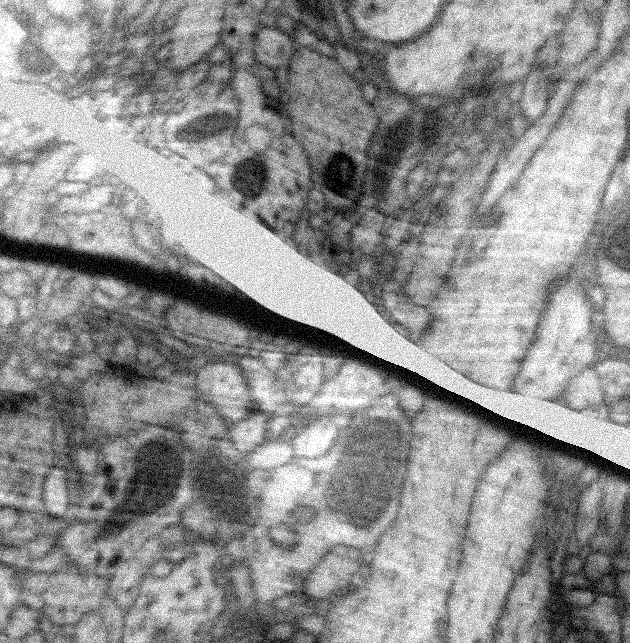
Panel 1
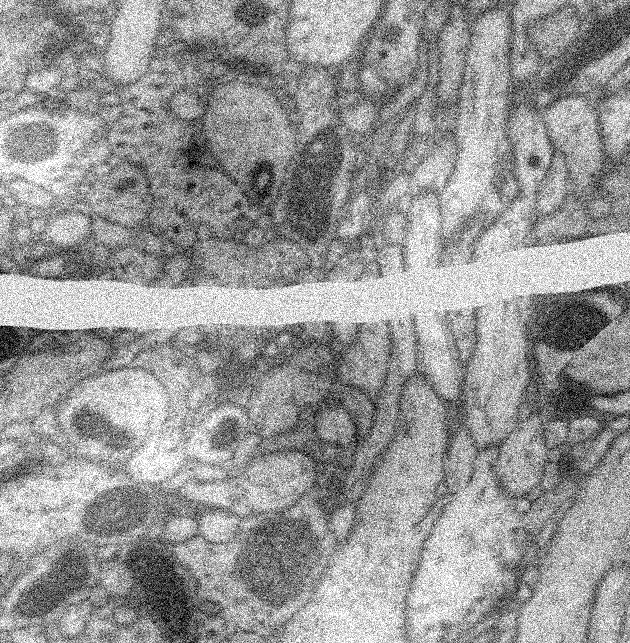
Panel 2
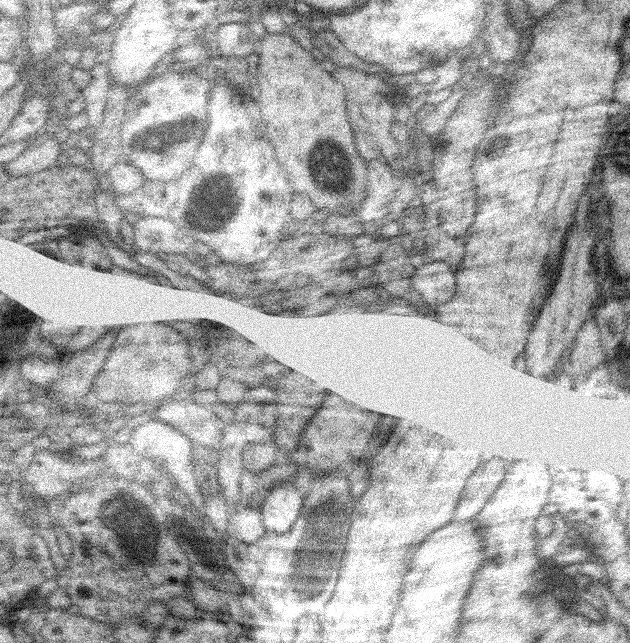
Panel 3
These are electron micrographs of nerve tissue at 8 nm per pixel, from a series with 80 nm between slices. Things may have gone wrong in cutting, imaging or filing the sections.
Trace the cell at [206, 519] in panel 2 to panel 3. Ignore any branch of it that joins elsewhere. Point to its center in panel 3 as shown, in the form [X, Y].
[281, 509]

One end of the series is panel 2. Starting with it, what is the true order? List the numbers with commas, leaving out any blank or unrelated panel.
2, 1, 3

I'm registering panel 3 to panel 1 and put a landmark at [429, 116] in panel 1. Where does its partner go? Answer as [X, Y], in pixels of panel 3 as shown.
[390, 82]

